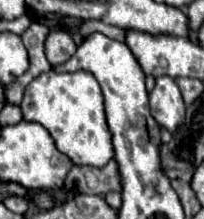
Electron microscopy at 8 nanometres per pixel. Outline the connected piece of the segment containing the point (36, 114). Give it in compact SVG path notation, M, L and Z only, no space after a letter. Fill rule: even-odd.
M88 71L42 73L26 87L20 109L26 121L40 123L52 135L56 149L66 157L70 157L74 165L102 167L114 157L114 149L110 153L112 141L104 117L102 91L92 73Z

